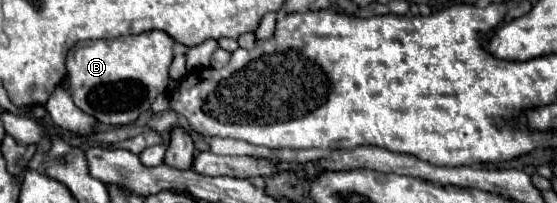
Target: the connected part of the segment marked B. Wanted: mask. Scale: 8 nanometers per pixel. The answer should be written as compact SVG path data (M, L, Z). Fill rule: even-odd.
M162 30L114 40L78 42L66 60L68 84L74 104L106 126L124 126L148 112L158 94L168 88L168 68L172 64L174 40ZM136 80L136 82L126 82Z

